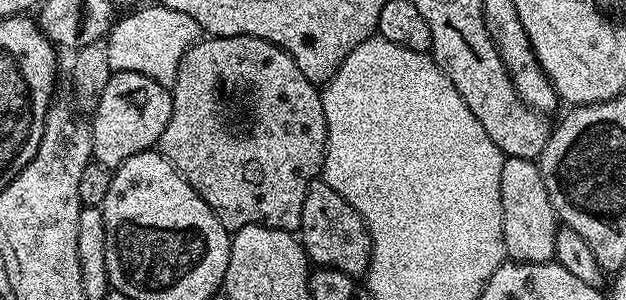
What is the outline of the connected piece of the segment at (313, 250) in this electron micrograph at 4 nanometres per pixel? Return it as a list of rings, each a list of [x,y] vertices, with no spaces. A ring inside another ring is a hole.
[[[323,179],[310,183],[306,191],[306,199],[302,203],[302,223],[298,230],[298,240],[304,246],[304,252],[313,266],[338,271],[360,279],[367,274],[372,240],[368,234],[366,223],[334,187],[330,187]]]

